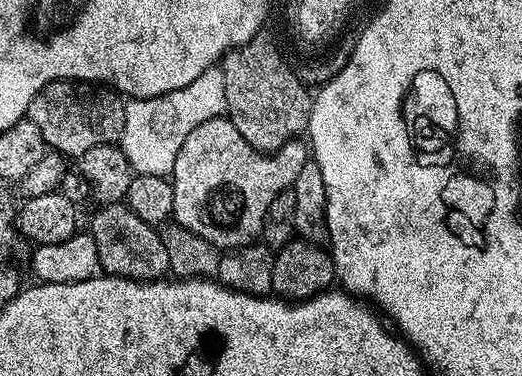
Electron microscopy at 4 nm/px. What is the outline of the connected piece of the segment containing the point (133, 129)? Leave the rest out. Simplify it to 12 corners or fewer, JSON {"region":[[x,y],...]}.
{"region":[[225,76],[126,103],[135,174],[170,175],[189,132],[226,115]]}

